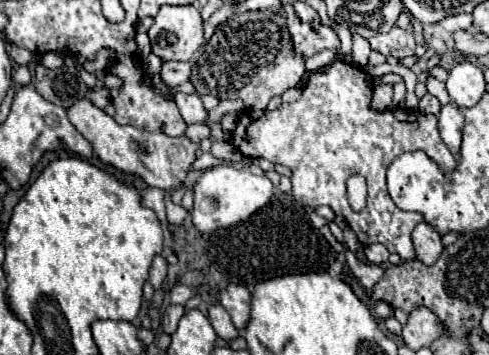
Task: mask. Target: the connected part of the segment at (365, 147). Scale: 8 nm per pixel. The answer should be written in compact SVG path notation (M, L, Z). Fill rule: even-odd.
M337 59L329 69L309 75L299 101L281 103L275 111L241 113L231 143L245 157L263 157L275 165L281 163L289 167L293 171L293 195L297 203L331 207L337 215L345 217L363 247L383 243L391 253L399 253L403 261L409 261L415 257L411 231L423 219L417 213L407 213L395 207L387 193L385 171L403 151L421 149L445 169L453 167L455 157L439 137L435 115L409 109L373 111L371 91L373 79L363 69ZM355 173L363 175L369 187L367 207L359 213L351 211L345 203L345 185Z

